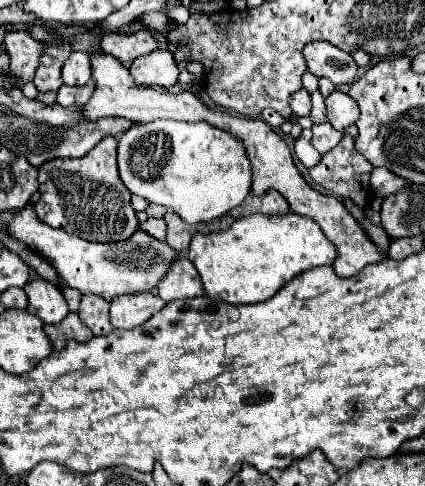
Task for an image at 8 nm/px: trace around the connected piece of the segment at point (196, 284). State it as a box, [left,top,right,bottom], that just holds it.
[159,257,205,303]

